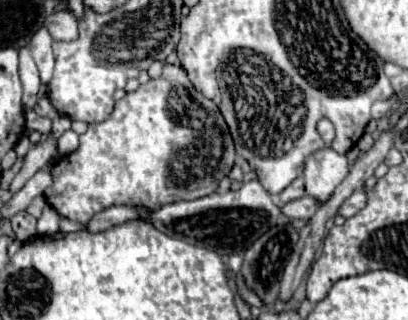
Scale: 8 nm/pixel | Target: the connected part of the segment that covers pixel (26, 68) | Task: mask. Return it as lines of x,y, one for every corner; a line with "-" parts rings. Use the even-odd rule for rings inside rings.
27,48
19,50
19,76
23,82
23,106
33,108
33,104
37,102
41,80
39,80
39,70

